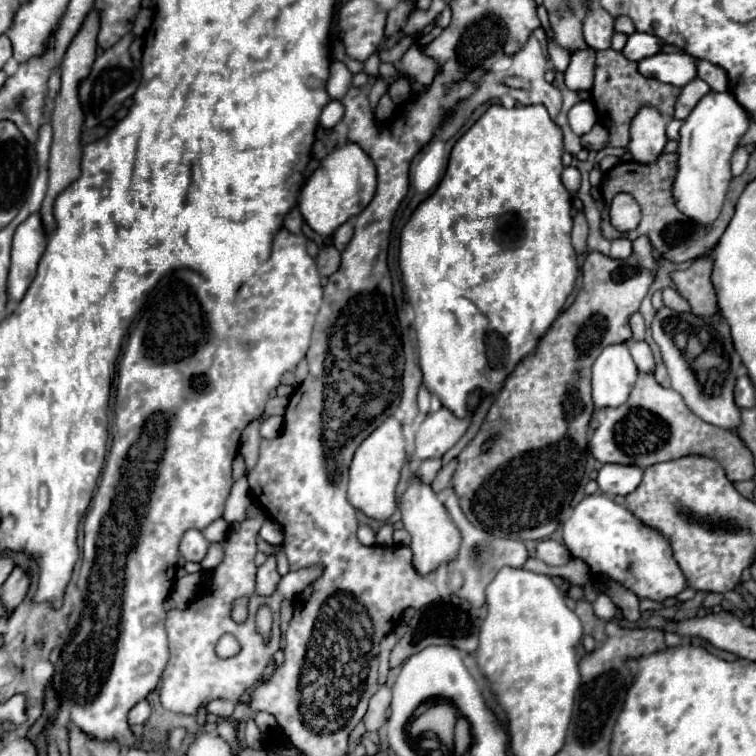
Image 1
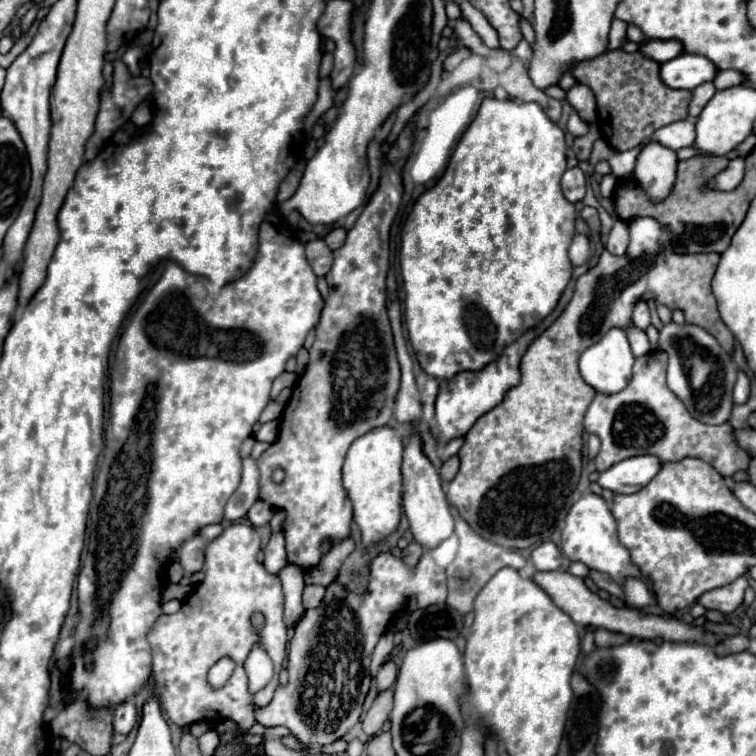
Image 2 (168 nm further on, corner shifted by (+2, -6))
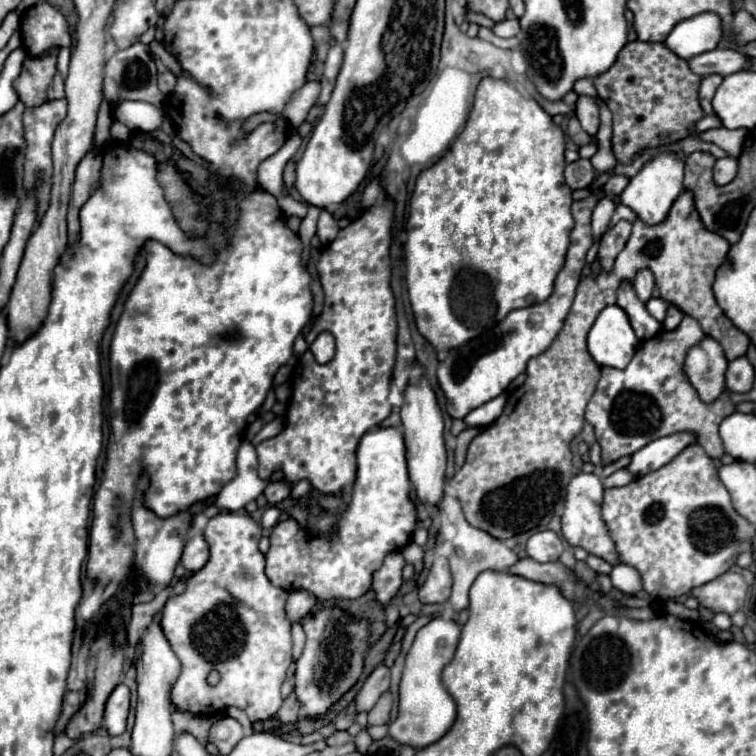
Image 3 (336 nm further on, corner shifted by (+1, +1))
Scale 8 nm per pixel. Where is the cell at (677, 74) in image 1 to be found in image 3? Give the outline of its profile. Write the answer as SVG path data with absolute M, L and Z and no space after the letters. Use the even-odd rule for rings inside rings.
M716 48L716 50L710 50L710 52L690 58L688 66L698 76L708 76L708 74L728 76L728 74L746 70L748 56L744 56L736 50L730 50L730 48Z

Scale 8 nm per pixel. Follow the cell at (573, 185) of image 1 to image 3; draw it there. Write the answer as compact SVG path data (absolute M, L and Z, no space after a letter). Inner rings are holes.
M576 160L576 162L570 162L564 170L564 178L566 178L566 184L572 188L572 190L580 190L580 188L588 188L592 178L594 178L594 168L590 164L590 160Z

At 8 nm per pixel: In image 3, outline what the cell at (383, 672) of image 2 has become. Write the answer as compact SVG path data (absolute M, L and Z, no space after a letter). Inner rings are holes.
M380 664L368 676L368 680L364 682L362 690L356 696L356 708L358 708L358 712L362 712L362 710L368 712L376 704L376 700L388 690L388 686L390 686L390 668L384 666L384 664Z

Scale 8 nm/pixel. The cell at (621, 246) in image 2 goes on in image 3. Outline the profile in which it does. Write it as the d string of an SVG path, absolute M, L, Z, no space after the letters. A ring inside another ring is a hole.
M618 222L614 228L608 228L608 232L602 236L598 256L600 256L600 262L604 268L610 268L616 254L624 248L624 244L630 236L630 228L632 228L630 222Z

